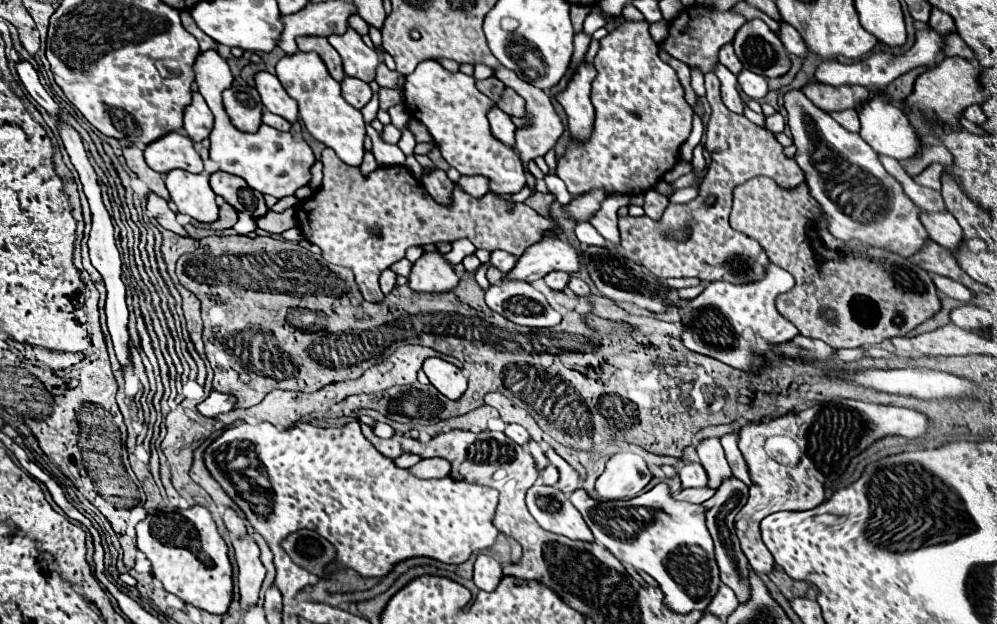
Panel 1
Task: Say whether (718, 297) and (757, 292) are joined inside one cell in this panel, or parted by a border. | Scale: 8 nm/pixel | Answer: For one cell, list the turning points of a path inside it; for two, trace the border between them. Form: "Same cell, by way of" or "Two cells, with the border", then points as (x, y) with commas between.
Same cell, by way of (742, 303)

